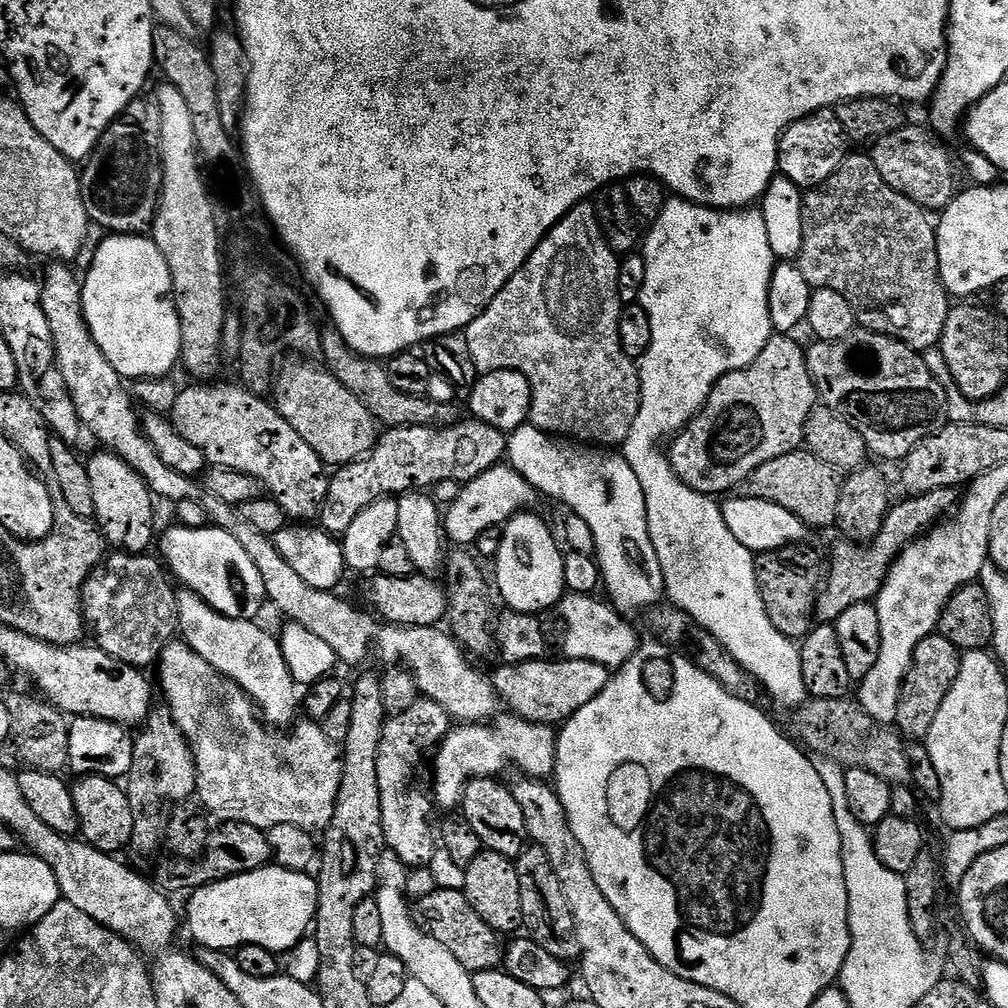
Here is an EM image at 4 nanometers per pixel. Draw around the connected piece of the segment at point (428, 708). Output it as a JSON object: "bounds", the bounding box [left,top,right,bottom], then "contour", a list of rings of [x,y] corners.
{"bounds":[376,698,450,870],"contour":[[[421,698],[414,702],[414,706],[409,706],[407,710],[403,711],[402,714],[398,714],[397,716],[388,716],[384,722],[384,729],[382,730],[382,742],[378,742],[378,762],[376,765],[378,766],[378,790],[380,791],[380,805],[382,806],[382,827],[384,828],[384,842],[389,853],[393,852],[394,855],[397,856],[398,859],[401,860],[404,864],[409,864],[409,869],[412,870],[420,870],[425,866],[428,866],[431,862],[432,855],[435,854],[438,849],[438,836],[434,831],[434,824],[432,828],[432,808],[434,809],[434,800],[431,795],[423,796],[422,793],[416,792],[413,796],[404,796],[408,791],[412,788],[412,783],[416,780],[416,771],[420,768],[420,763],[424,760],[424,755],[435,753],[436,749],[440,747],[441,744],[444,743],[444,739],[448,736],[450,731],[450,718],[446,714],[446,710],[442,710],[442,706],[438,702],[434,702],[433,700],[429,700],[427,698]]]}

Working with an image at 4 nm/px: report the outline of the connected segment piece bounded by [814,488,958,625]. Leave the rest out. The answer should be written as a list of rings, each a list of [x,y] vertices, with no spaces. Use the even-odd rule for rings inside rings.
[[[955,488],[930,490],[921,496],[908,496],[891,505],[888,517],[879,534],[868,544],[839,542],[832,548],[832,569],[827,569],[822,580],[822,587],[816,598],[815,619],[821,624],[835,625],[838,617],[846,614],[850,606],[858,606],[875,601],[876,595],[884,585],[892,563],[915,540],[930,528],[935,528],[957,507],[958,492]]]

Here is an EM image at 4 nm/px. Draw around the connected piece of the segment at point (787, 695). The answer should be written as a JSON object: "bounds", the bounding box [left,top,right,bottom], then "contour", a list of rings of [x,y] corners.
{"bounds":[622,198,809,710],"contour":[[[670,198],[664,204],[662,214],[658,214],[658,218],[651,221],[649,228],[652,229],[649,232],[647,229],[646,239],[642,244],[642,255],[646,262],[646,282],[642,286],[638,302],[646,310],[646,314],[650,314],[650,334],[652,337],[650,338],[650,346],[638,360],[638,371],[640,373],[638,418],[634,418],[634,426],[622,445],[622,454],[626,458],[626,462],[630,462],[630,470],[634,470],[634,474],[638,474],[638,482],[642,482],[642,494],[646,498],[646,527],[648,527],[646,536],[653,540],[658,560],[661,562],[661,568],[664,571],[664,591],[670,604],[686,613],[691,618],[693,625],[699,625],[709,631],[734,656],[737,662],[754,677],[765,693],[768,691],[778,703],[785,704],[789,710],[792,710],[809,699],[806,682],[802,678],[800,649],[797,641],[786,638],[776,629],[774,622],[770,622],[770,614],[766,614],[766,606],[762,606],[762,594],[758,590],[758,578],[756,577],[756,556],[746,546],[742,546],[742,542],[738,542],[738,538],[734,538],[734,534],[730,534],[730,526],[726,526],[726,522],[720,513],[721,505],[715,504],[712,501],[715,499],[711,495],[694,490],[682,483],[678,474],[673,470],[671,459],[666,455],[665,449],[663,452],[656,445],[659,440],[666,439],[665,441],[667,441],[669,438],[675,437],[685,424],[691,422],[693,416],[700,411],[700,408],[706,402],[710,390],[723,376],[734,370],[742,370],[746,366],[750,366],[750,362],[754,362],[754,358],[758,358],[758,354],[762,354],[766,342],[774,334],[768,299],[770,298],[772,271],[775,270],[778,261],[770,250],[770,237],[766,235],[764,216],[752,206],[739,210],[707,208],[705,204],[692,204],[689,200]]]}

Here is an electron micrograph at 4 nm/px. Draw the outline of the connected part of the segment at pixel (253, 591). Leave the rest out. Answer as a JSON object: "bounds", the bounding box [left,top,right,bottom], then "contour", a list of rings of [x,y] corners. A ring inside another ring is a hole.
{"bounds":[164,526,266,621],"contour":[[[175,526],[164,536],[164,552],[168,555],[167,563],[172,563],[171,571],[180,578],[183,587],[190,592],[197,592],[205,602],[223,616],[238,618],[239,620],[255,621],[256,615],[266,608],[266,597],[262,586],[262,574],[258,574],[258,566],[250,562],[250,556],[236,538],[225,528],[209,526],[207,528],[186,528]]]}

